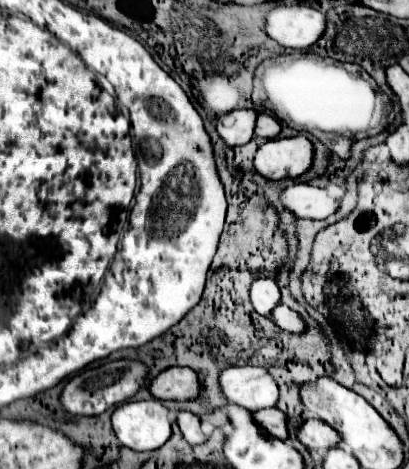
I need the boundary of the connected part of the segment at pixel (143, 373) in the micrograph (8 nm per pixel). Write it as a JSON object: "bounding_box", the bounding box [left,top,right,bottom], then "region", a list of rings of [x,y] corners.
{"bounding_box":[60,360,148,416],"region":[[[114,360],[114,362],[106,362],[102,366],[88,368],[88,370],[80,372],[78,376],[74,376],[66,384],[60,400],[62,400],[62,406],[70,414],[96,416],[96,414],[106,412],[114,404],[122,404],[122,402],[130,400],[144,386],[146,376],[148,376],[148,366],[144,362],[140,362],[140,360]]]}

